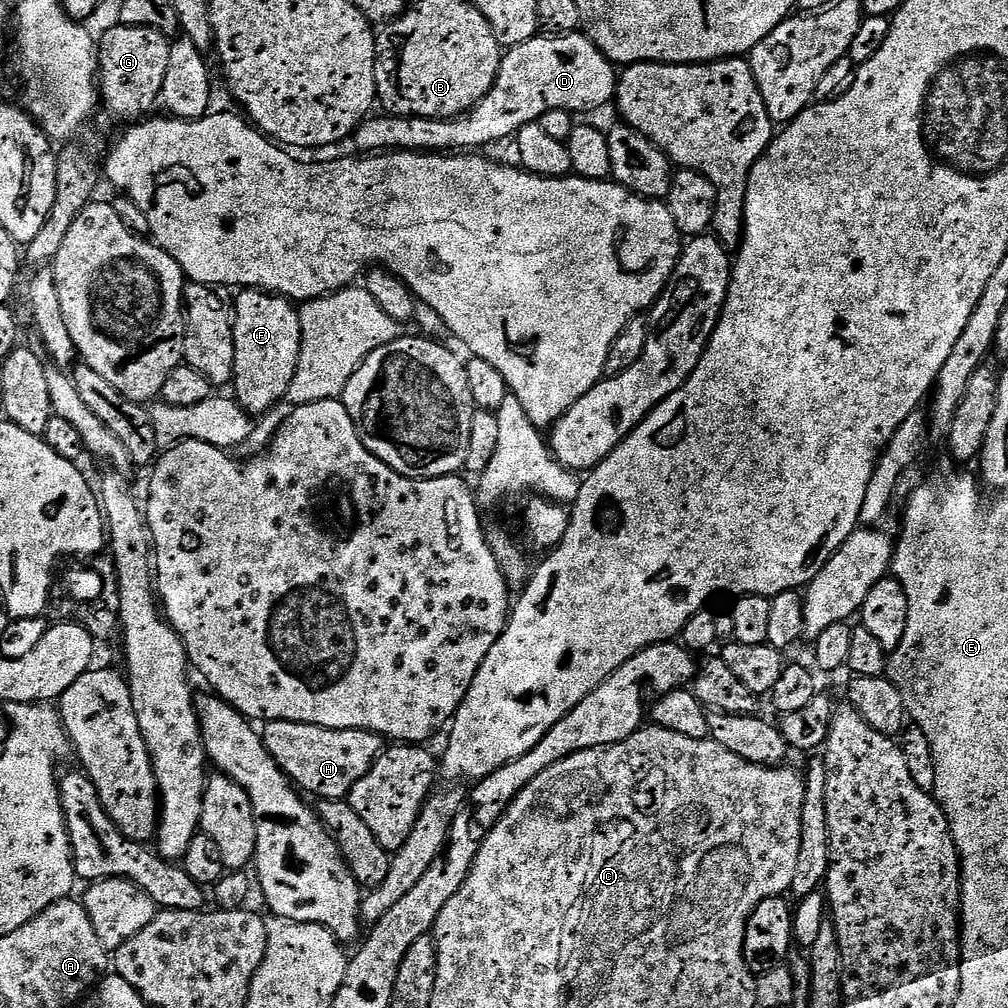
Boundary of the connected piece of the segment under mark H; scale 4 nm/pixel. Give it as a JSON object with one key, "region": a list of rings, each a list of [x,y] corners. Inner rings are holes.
{"region":[[[270,720],[263,725],[262,735],[268,753],[276,760],[276,765],[281,772],[297,789],[305,793],[313,792],[320,796],[321,801],[343,801],[352,792],[352,787],[362,779],[366,773],[372,770],[372,763],[385,751],[386,740],[375,732],[358,730],[357,728],[327,728],[326,726],[314,726],[302,722],[290,722],[289,720]]]}

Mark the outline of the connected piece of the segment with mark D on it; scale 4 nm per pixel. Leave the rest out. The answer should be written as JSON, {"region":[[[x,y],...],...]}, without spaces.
{"region":[[[584,34],[549,35],[549,40],[537,38],[525,44],[509,47],[500,61],[500,73],[496,84],[483,100],[470,112],[451,120],[435,120],[425,116],[398,116],[395,114],[369,118],[357,127],[354,133],[357,153],[383,154],[386,152],[435,152],[452,154],[457,150],[484,150],[495,140],[515,137],[527,124],[535,124],[549,114],[573,114],[572,112],[592,112],[603,104],[611,105],[616,98],[618,72],[612,61],[607,60],[598,50],[593,40]]]}

